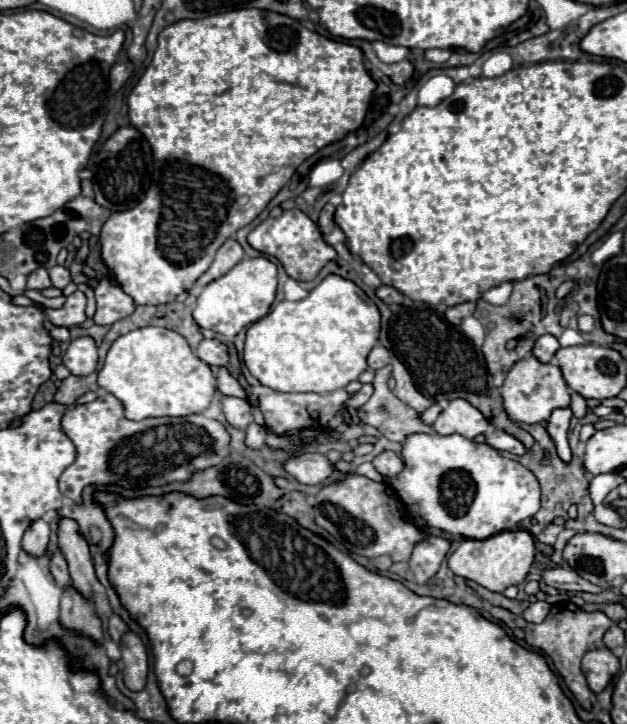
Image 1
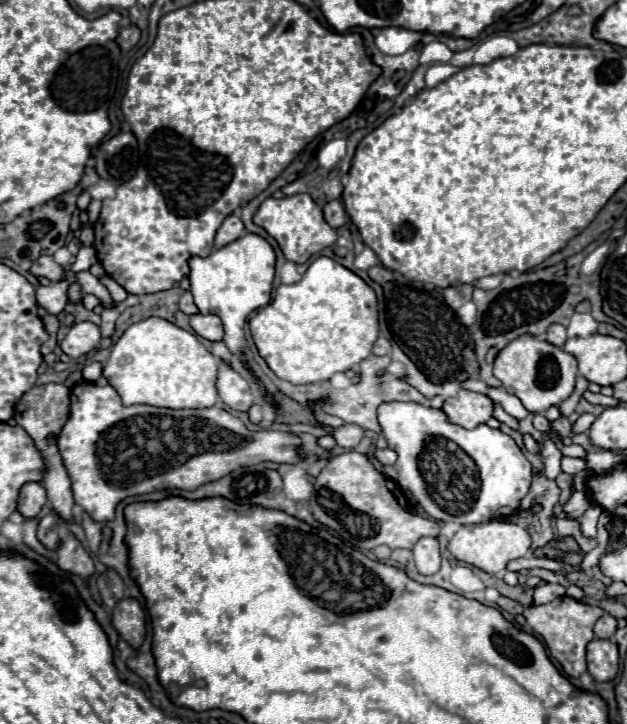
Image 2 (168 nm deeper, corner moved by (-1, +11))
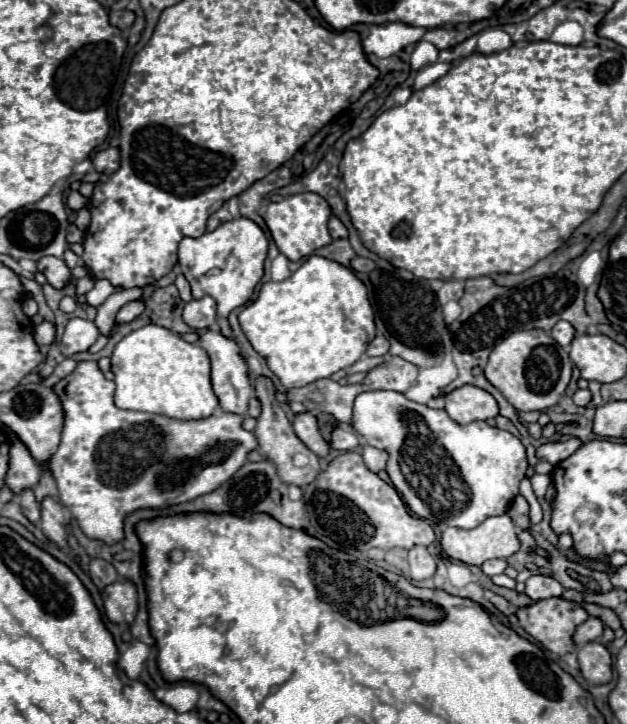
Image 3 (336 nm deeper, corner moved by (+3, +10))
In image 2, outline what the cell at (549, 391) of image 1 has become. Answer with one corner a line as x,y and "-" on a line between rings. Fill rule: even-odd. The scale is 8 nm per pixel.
528,334
512,340
504,350
498,352
496,362
494,362
494,376
502,382
502,386
510,394
518,396
524,408
532,414
546,412
550,406
562,404
574,390
576,372
578,370
576,370
574,356
570,356
558,346
552,346
546,340
540,340
-
542,370
544,370
544,376
542,376

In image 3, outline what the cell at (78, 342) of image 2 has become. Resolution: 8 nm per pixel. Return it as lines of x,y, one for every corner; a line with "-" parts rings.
70,319
66,325
66,331
62,335
62,341
60,341
60,351
64,357
74,357
76,353
84,353
96,343
98,335
100,335
100,331
96,329
96,325
92,321

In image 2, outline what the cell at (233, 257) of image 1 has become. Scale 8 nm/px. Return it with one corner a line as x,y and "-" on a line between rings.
230,214
222,226
218,228
218,234
216,234
216,242
214,242
214,248
224,248
226,244
238,240
238,236
244,236
246,234
246,228
242,224
242,220
236,216
236,214

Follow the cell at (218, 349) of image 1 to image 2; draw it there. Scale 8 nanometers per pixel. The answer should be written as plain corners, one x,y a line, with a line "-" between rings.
194,314
190,316
190,326
194,328
194,332
210,342
220,342
224,338
224,328
218,316
202,316
202,314

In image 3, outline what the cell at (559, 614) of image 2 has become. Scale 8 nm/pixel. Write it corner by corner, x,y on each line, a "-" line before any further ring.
550,597
550,599
542,599
542,601
536,601
528,607
518,609
516,617
520,621
520,627
526,633
530,633
538,643
542,643
542,647
546,647
548,651
562,657
566,653
576,651
576,645
572,643
572,633
580,623
584,623
588,619
588,613
578,603
566,601
562,597

